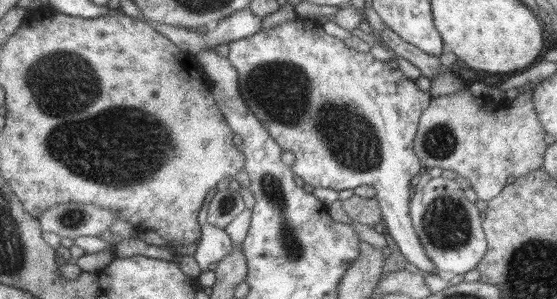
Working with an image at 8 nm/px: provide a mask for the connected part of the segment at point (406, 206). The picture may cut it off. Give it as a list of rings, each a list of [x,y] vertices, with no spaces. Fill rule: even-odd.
[[[303,18],[288,20],[273,28],[261,28],[248,38],[230,42],[228,60],[238,71],[244,102],[252,108],[251,111],[262,121],[280,148],[294,154],[295,160],[291,166],[293,174],[314,189],[330,188],[339,192],[354,190],[362,184],[372,186],[383,212],[385,232],[395,240],[407,262],[417,266],[426,275],[440,274],[426,254],[410,217],[410,202],[415,194],[411,180],[422,170],[420,159],[414,153],[414,137],[420,117],[430,104],[430,93],[418,88],[416,81],[406,77],[400,69],[392,68],[390,60],[382,61],[370,52],[358,52],[346,46],[340,38],[327,34],[319,22]],[[344,116],[346,128],[350,130],[350,134],[346,132],[346,140],[342,140],[342,130],[332,128],[332,124],[340,122]]]

